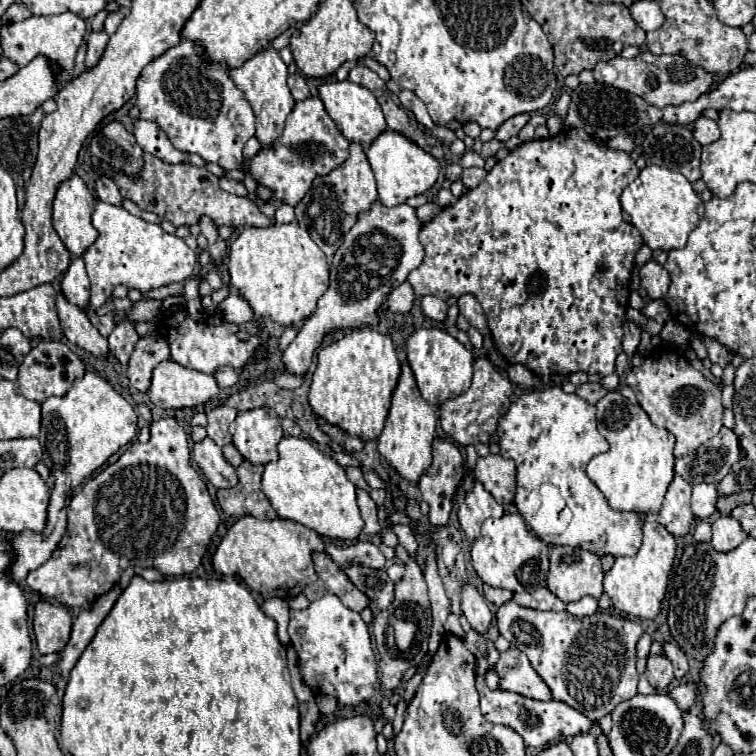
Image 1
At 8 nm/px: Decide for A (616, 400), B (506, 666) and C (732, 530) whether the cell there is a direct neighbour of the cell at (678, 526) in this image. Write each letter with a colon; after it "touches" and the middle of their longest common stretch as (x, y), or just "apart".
A: touches (664, 496)
B: apart
C: apart

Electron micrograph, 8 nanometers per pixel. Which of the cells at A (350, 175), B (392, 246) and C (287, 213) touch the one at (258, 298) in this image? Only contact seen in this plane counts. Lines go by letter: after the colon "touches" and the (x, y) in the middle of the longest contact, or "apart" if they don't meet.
A: touches (312, 239)
B: touches (321, 295)
C: touches (284, 223)

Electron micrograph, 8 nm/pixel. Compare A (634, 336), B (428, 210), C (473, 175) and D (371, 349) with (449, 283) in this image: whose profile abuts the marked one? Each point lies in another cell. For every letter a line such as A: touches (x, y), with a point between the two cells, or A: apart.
A: touches (622, 336)
B: touches (432, 218)
C: touches (479, 183)
D: apart

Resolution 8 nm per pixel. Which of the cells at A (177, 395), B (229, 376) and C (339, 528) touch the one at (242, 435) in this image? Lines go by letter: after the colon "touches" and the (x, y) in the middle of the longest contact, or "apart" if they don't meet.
A: apart
B: apart
C: touches (277, 452)

